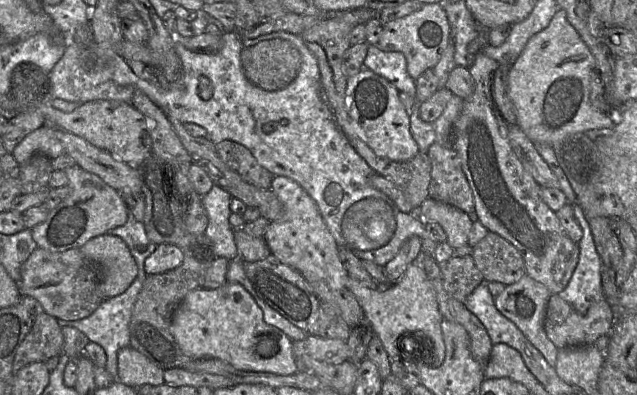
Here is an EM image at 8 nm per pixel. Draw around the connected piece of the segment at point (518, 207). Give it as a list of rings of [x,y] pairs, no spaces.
[[[481,51],[468,67],[475,82],[472,95],[464,99],[462,111],[453,123],[450,146],[457,152],[463,172],[467,178],[474,199],[474,211],[478,221],[490,232],[496,233],[521,254],[526,274],[543,284],[551,294],[558,294],[568,284],[578,262],[579,247],[562,229],[553,210],[540,196],[541,186],[524,168],[514,153],[508,139],[508,124],[500,116],[492,99],[492,78],[499,63]]]

